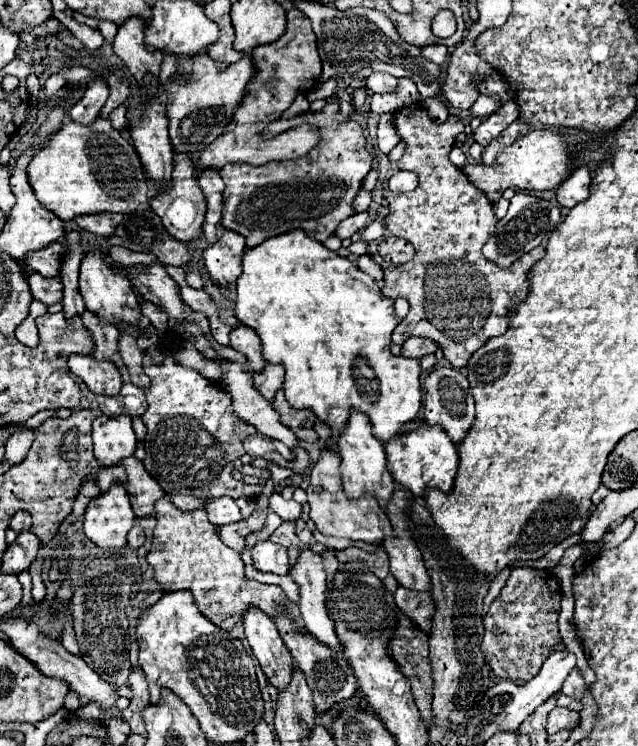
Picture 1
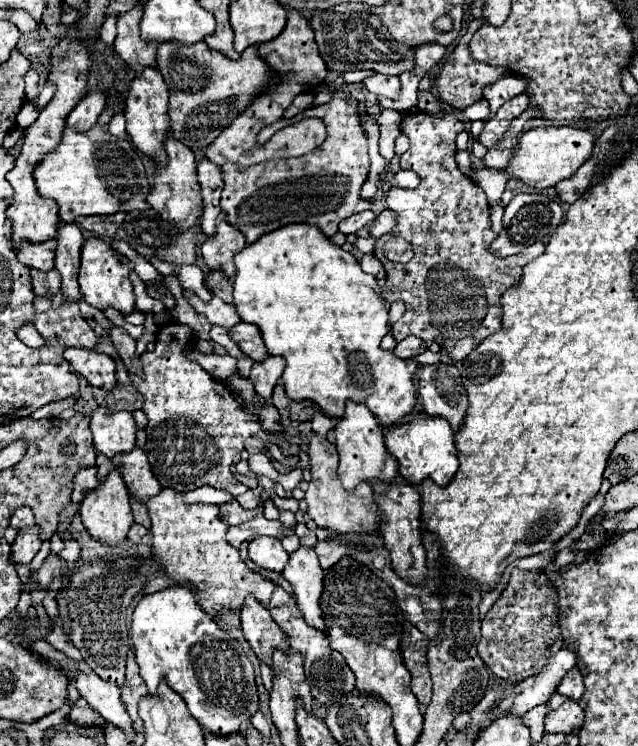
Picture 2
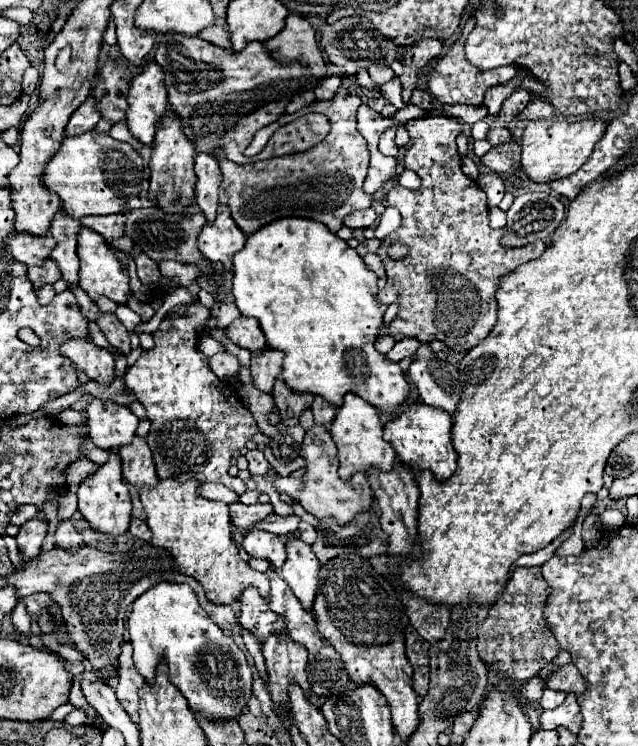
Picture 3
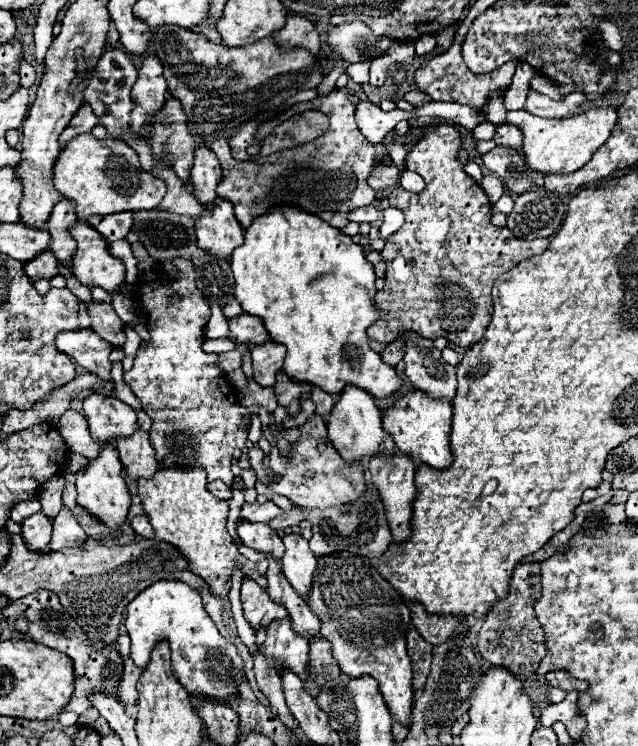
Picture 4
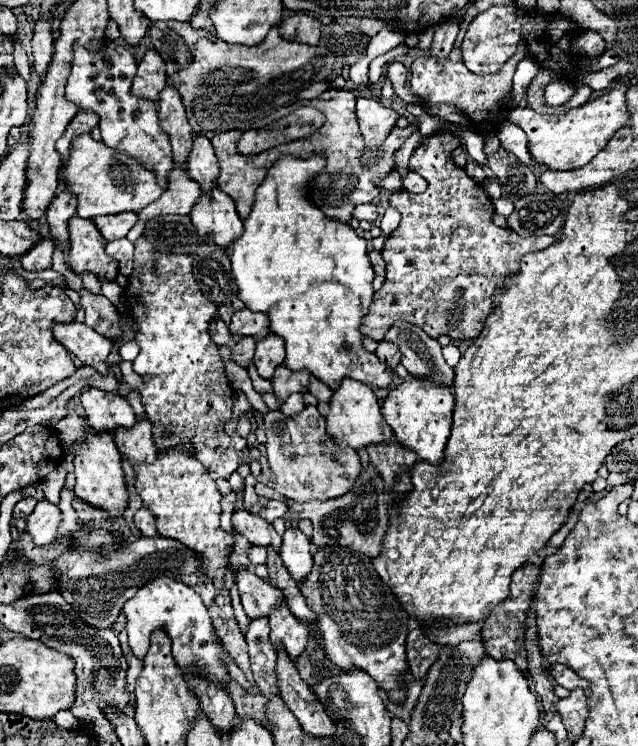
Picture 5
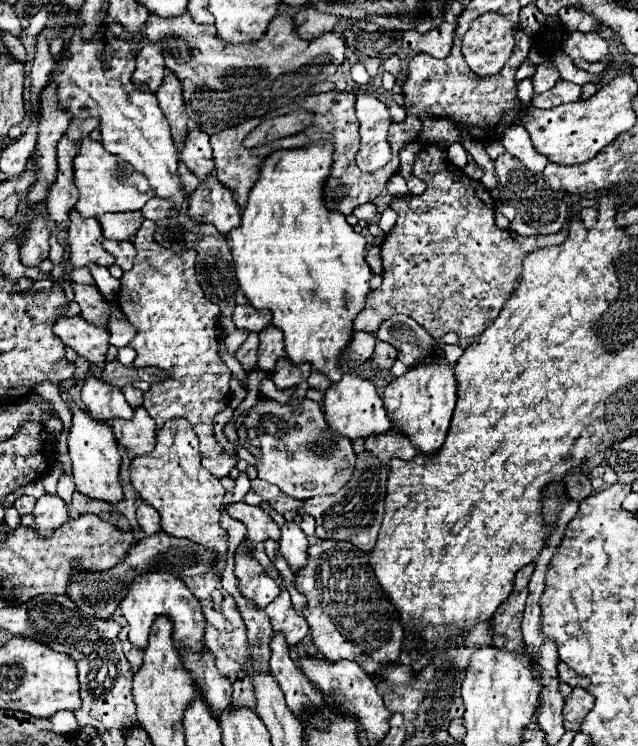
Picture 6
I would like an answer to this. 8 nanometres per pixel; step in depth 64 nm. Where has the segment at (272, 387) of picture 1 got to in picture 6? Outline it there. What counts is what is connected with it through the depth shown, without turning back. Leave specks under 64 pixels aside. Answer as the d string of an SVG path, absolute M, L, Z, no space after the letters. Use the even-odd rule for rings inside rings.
M274 326L260 332L260 346L258 346L258 368L266 374L274 372L274 366L280 358L284 358L284 338L282 332Z

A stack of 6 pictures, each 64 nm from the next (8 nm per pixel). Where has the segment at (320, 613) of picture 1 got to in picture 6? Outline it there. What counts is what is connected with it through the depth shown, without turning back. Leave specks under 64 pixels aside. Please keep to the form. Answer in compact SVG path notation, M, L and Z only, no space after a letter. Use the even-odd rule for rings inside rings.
M284 522L280 528L282 538L280 538L280 552L286 558L288 566L292 572L298 572L306 568L308 564L308 538L304 536L302 528L296 522Z

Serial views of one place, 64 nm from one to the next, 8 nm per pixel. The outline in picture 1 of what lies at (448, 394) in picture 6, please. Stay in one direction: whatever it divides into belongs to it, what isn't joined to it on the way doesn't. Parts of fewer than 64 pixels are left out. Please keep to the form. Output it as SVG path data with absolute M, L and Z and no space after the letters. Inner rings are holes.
M424 422L420 424L422 424L420 428L386 442L388 472L398 484L402 484L414 496L426 496L428 488L450 492L458 470L458 450L448 440L448 434L440 426L428 426Z

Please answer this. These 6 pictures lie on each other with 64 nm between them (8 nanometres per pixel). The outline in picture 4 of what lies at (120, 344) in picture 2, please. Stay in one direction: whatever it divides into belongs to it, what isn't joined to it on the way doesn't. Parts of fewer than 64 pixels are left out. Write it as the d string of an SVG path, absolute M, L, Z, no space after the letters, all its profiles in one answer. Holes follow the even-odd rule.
M92 302L90 310L88 310L90 318L92 318L92 330L106 342L110 342L116 348L122 348L126 342L126 334L124 334L124 324L122 320L116 316L114 308L110 304L100 304L100 302Z

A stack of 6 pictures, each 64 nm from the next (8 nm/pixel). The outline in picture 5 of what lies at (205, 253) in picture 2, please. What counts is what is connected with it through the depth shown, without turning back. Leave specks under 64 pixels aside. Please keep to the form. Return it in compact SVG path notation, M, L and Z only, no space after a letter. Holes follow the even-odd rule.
M218 186L212 188L210 196L200 196L200 202L190 214L190 220L200 236L200 242L210 242L224 250L232 244L232 240L240 238L240 232L244 232L232 198L220 192Z

